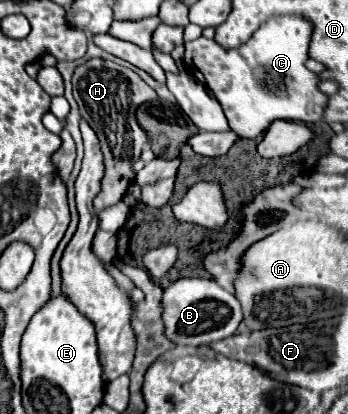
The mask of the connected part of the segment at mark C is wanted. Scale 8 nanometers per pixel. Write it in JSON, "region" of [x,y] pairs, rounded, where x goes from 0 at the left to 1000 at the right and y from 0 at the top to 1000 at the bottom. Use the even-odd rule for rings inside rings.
{"region":[[[782,41],[701,114],[644,118],[615,94],[575,89],[534,104],[529,162],[598,210],[644,263],[661,312],[684,331],[736,336],[759,321],[782,292],[925,292],[931,249],[943,234],[914,220],[908,176],[874,162],[885,143],[897,60],[862,41]]]}

